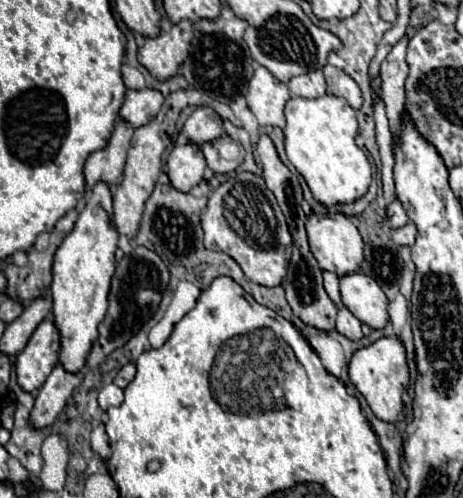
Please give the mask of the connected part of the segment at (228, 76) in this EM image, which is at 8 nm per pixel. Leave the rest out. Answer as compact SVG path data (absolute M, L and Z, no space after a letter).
M223 17L217 19L197 19L193 23L193 41L189 59L183 63L183 73L189 79L189 85L193 89L207 93L211 99L227 103L235 117L243 123L243 127L249 131L251 139L257 139L259 135L259 123L257 117L249 111L245 103L247 93L247 81L253 75L253 57L249 53L249 47L243 41L243 31L247 29L247 23L239 17L227 21Z

